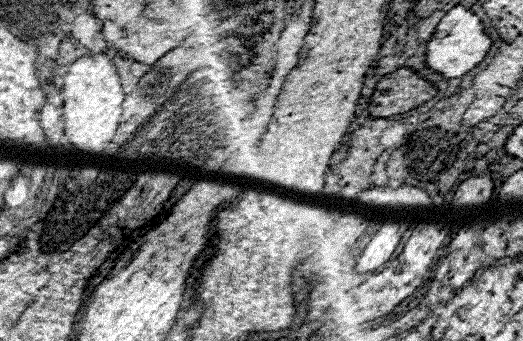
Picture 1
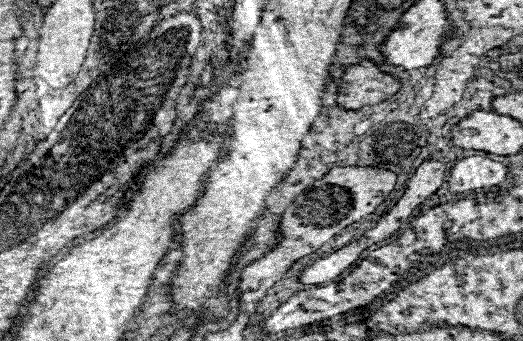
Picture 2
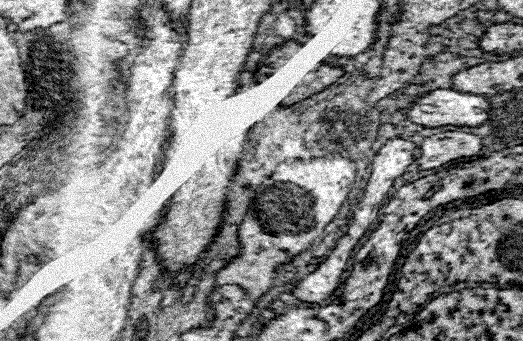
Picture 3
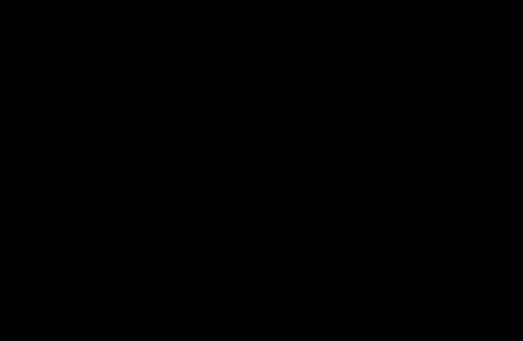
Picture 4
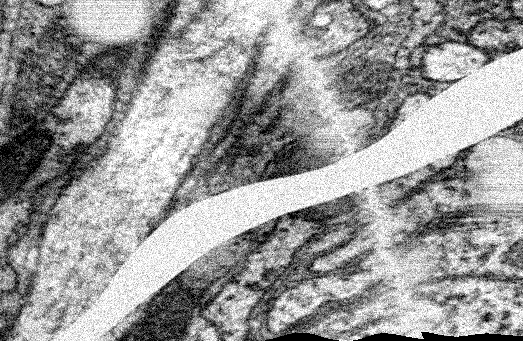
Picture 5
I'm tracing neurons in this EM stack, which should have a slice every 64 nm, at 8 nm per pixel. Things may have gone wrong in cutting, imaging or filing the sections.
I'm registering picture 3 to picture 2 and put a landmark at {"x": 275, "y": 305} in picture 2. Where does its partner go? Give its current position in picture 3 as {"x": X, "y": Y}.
{"x": 277, "y": 321}

